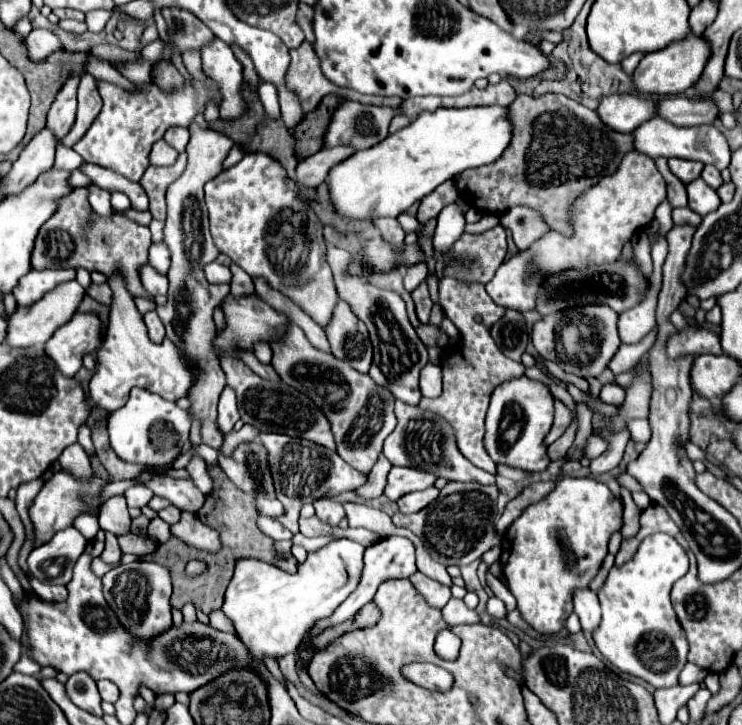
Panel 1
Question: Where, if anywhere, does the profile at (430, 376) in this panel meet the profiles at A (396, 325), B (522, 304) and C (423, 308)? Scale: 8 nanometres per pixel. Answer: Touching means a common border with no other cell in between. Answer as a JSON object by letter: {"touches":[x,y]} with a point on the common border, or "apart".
{"A":{"touches":[418,379]},"B":"apart","C":"apart"}

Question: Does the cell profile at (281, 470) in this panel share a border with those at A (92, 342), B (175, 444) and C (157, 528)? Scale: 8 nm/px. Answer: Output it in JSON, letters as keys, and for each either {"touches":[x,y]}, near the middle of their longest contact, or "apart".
{"A":"apart","B":"apart","C":"apart"}

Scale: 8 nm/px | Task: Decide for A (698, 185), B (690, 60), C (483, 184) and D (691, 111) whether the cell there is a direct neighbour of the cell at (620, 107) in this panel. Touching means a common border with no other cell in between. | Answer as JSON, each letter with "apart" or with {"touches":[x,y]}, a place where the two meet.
{"A":"apart","B":{"touches":[642,94]},"C":{"touches":[609,126]},"D":{"touches":[655,109]}}

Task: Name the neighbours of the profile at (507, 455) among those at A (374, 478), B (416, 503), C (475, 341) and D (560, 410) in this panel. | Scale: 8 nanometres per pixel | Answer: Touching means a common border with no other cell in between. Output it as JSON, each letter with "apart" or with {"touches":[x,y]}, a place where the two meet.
{"A":"apart","B":"apart","C":{"touches":[487,412]},"D":{"touches":[551,424]}}

